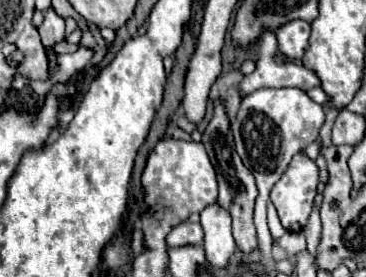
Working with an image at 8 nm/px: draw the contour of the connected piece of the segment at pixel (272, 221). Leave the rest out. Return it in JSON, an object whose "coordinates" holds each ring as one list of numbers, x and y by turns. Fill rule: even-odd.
{"coordinates":[[271,202,267,206,267,220,271,236,274,240,281,238,286,233,281,225,277,211]]}

